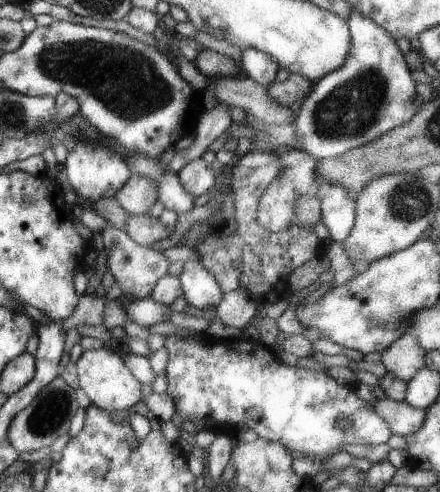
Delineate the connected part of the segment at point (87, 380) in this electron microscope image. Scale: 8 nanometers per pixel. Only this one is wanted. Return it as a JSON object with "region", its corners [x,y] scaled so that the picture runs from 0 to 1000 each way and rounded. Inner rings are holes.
{"region":[[[241,705],[193,713],[173,736],[180,789],[193,793],[209,823],[232,833],[291,833],[318,817],[323,778],[309,760],[282,740],[280,728],[250,715]]]}

